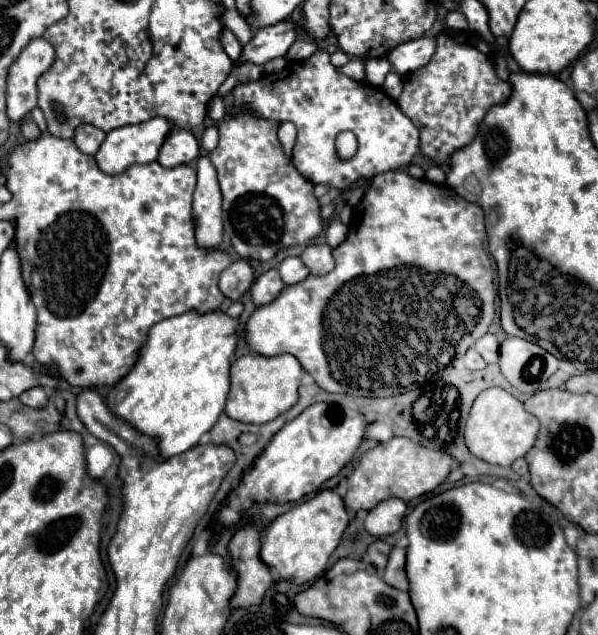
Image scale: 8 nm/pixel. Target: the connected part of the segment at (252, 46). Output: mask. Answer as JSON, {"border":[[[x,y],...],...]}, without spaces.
{"border":[[[278,22],[274,26],[262,28],[254,34],[254,38],[244,46],[242,60],[254,64],[266,64],[278,56],[286,56],[288,48],[294,44],[298,32],[294,22]]]}

